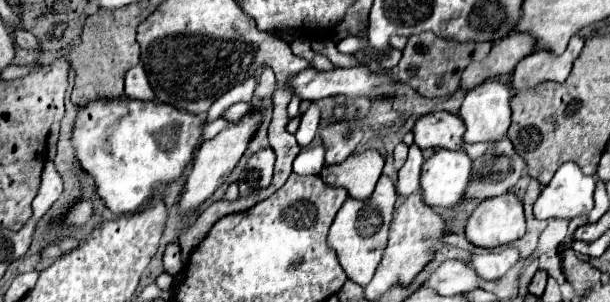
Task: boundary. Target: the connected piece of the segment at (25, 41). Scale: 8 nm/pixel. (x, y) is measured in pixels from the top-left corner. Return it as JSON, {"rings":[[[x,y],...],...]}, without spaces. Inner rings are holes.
{"rings":[[[18,27],[18,29],[16,29],[16,39],[18,39],[20,47],[24,47],[24,49],[38,49],[36,39],[34,39],[30,33],[26,33],[22,27]]]}

